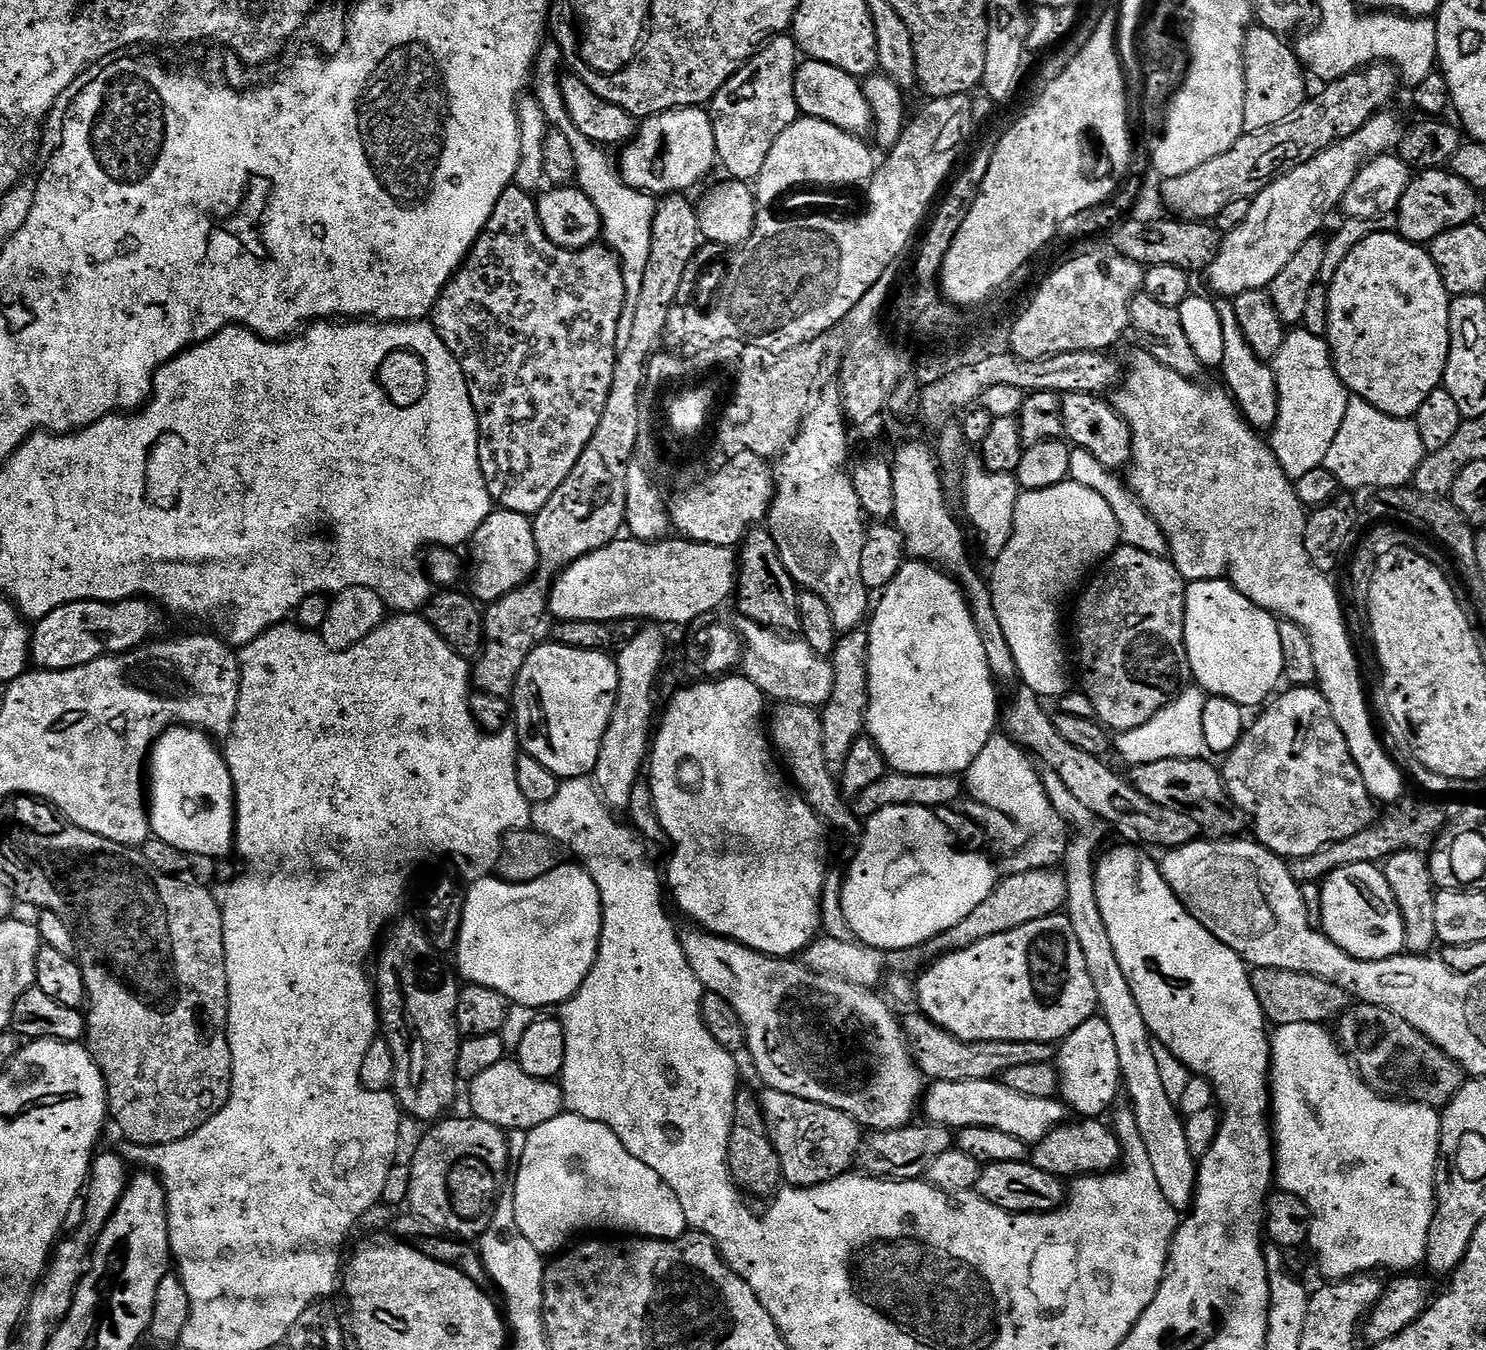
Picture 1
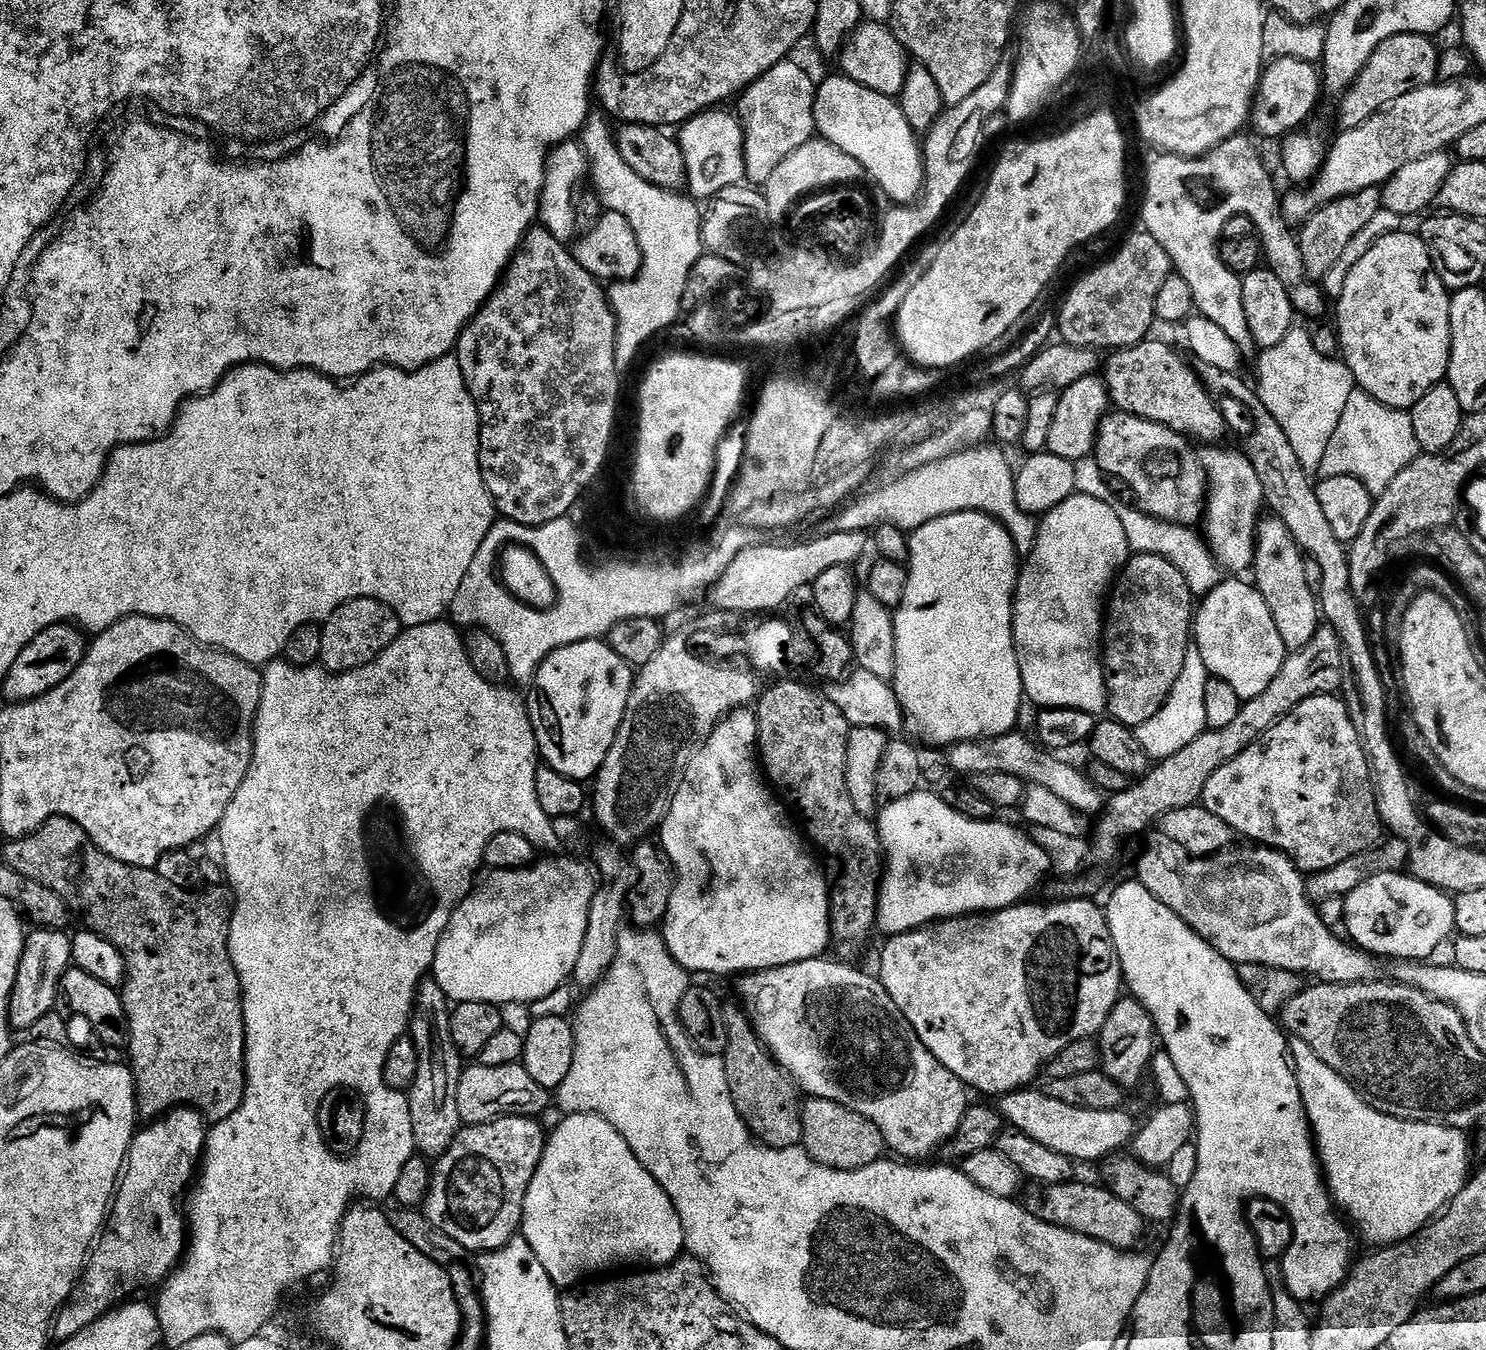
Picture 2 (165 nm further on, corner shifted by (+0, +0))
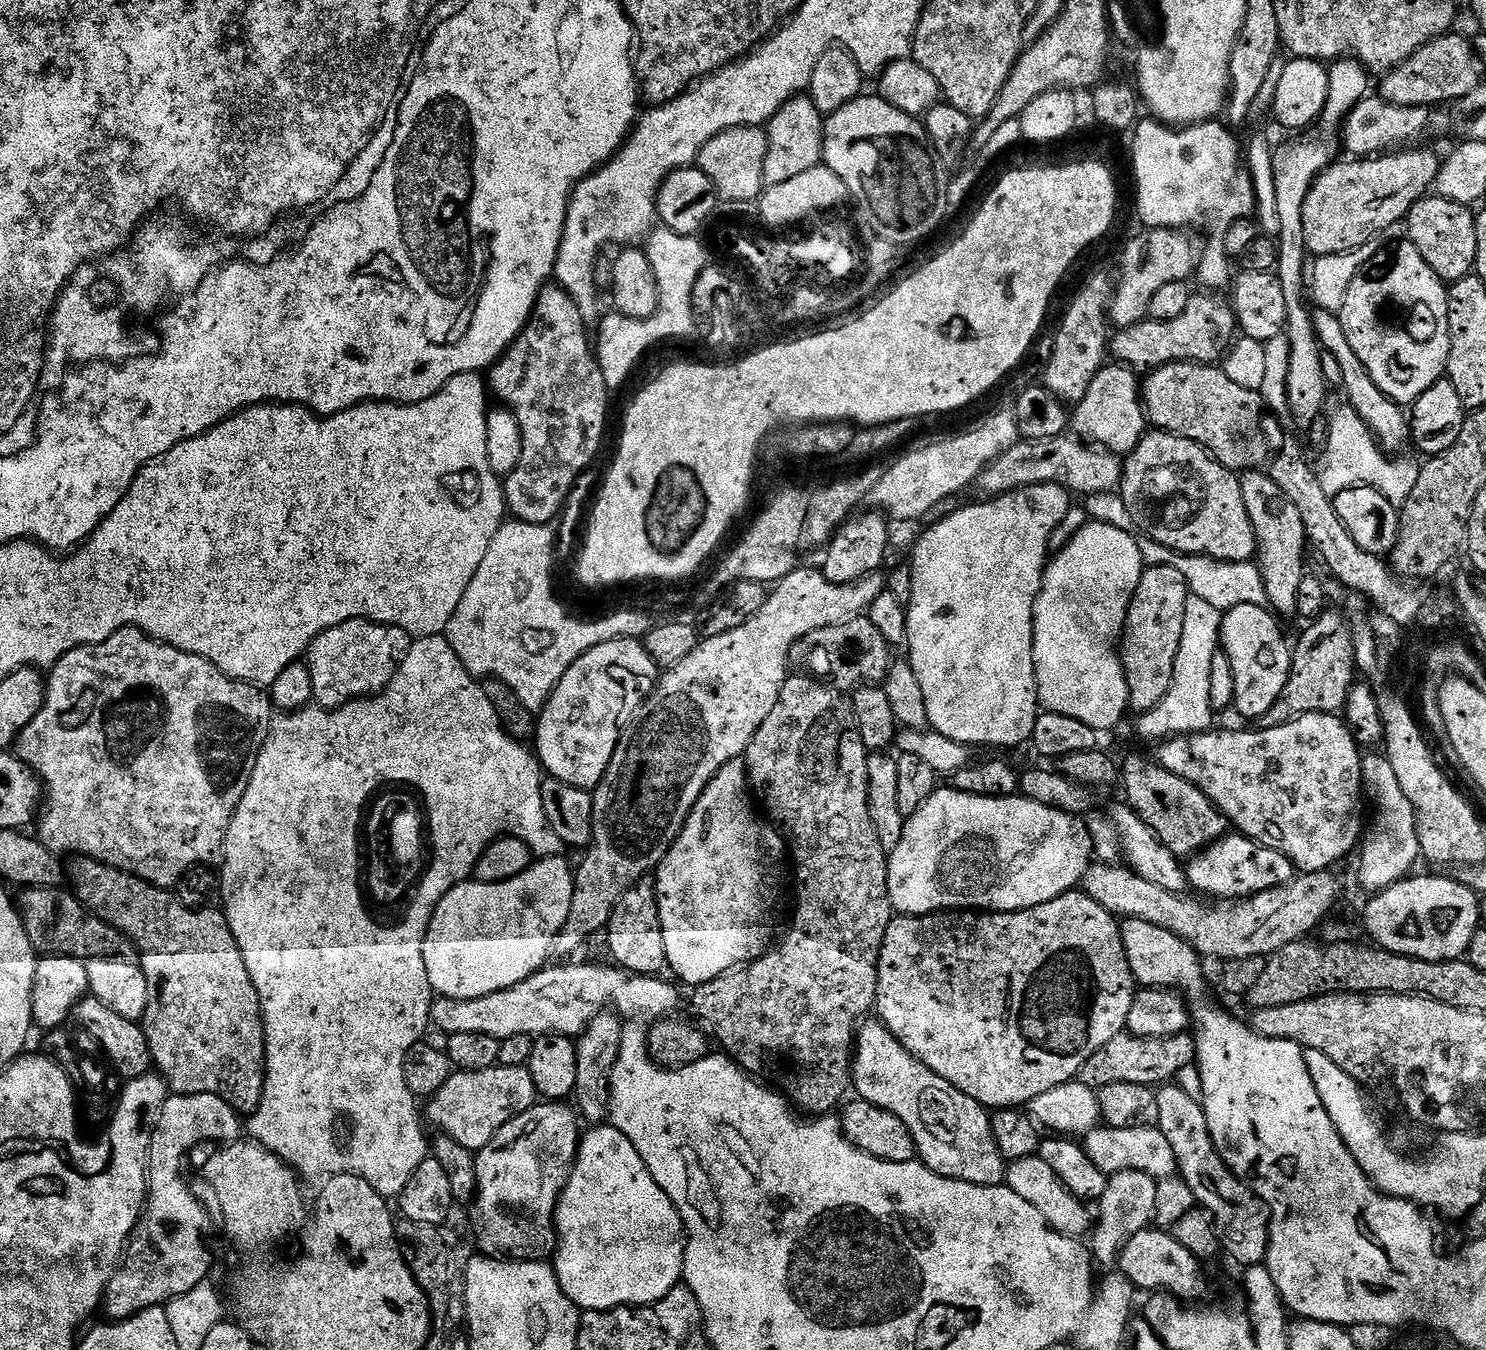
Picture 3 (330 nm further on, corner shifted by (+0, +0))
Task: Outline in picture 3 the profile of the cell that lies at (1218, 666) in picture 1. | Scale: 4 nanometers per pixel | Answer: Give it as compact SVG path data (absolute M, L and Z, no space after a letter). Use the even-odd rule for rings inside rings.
M1234 606L1220 621L1220 644L1230 658L1230 670L1234 670L1234 708L1252 722L1278 702L1290 674L1292 648L1284 641L1279 623L1267 607L1258 606Z

